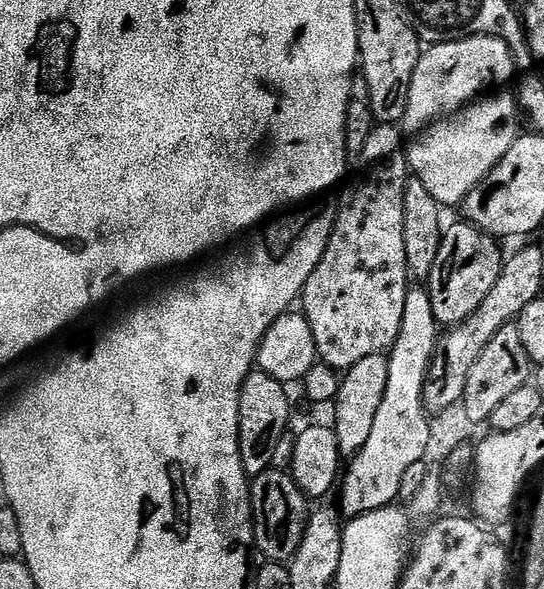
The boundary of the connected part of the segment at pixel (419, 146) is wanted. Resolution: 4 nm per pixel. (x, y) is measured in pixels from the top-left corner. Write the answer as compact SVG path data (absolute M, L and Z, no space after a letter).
M466 37L460 41L446 41L443 45L430 46L420 55L409 83L407 109L404 111L401 129L409 138L405 152L410 172L419 176L423 184L420 186L424 190L434 191L435 200L440 206L458 206L521 136L521 117L517 112L513 92L517 72L511 51L505 44L499 37Z

